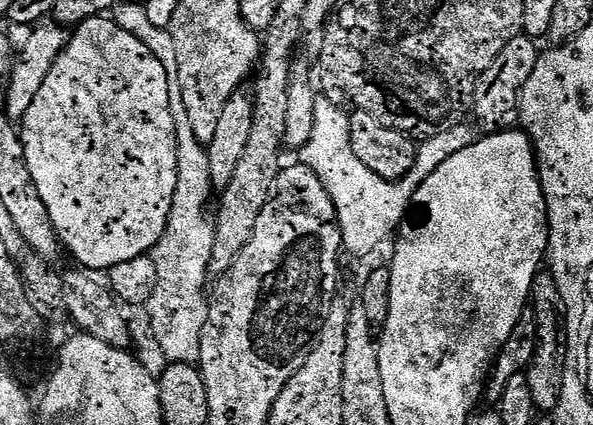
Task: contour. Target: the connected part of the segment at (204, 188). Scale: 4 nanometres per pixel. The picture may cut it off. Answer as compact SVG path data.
M195 140L178 141L177 184L171 213L163 236L152 248L157 270L156 286L143 308L149 330L168 363L194 365L199 360L200 334L208 320L207 298L203 288L208 279L208 262L212 254L215 225L207 217L207 199L213 195L209 158L204 145Z

